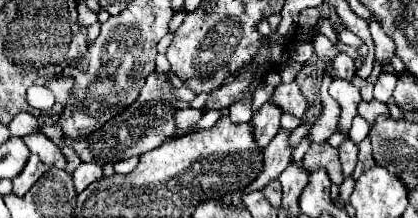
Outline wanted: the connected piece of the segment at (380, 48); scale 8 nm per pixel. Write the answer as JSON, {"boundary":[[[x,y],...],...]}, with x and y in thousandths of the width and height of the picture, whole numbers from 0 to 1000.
{"boundary":[[[878,96],[883,106],[883,142],[888,142],[888,170],[892,170],[892,197],[897,197],[897,261],[902,280],[916,298],[916,289],[931,289],[945,252],[945,197],[921,161],[921,142],[911,133],[911,115],[902,96]]]}

